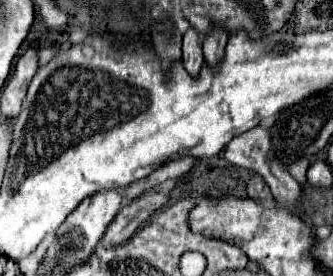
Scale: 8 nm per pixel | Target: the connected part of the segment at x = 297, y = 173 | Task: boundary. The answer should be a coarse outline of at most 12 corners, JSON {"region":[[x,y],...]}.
{"region":[[306,158],[290,166],[292,178],[306,184],[306,170],[310,166]]}

